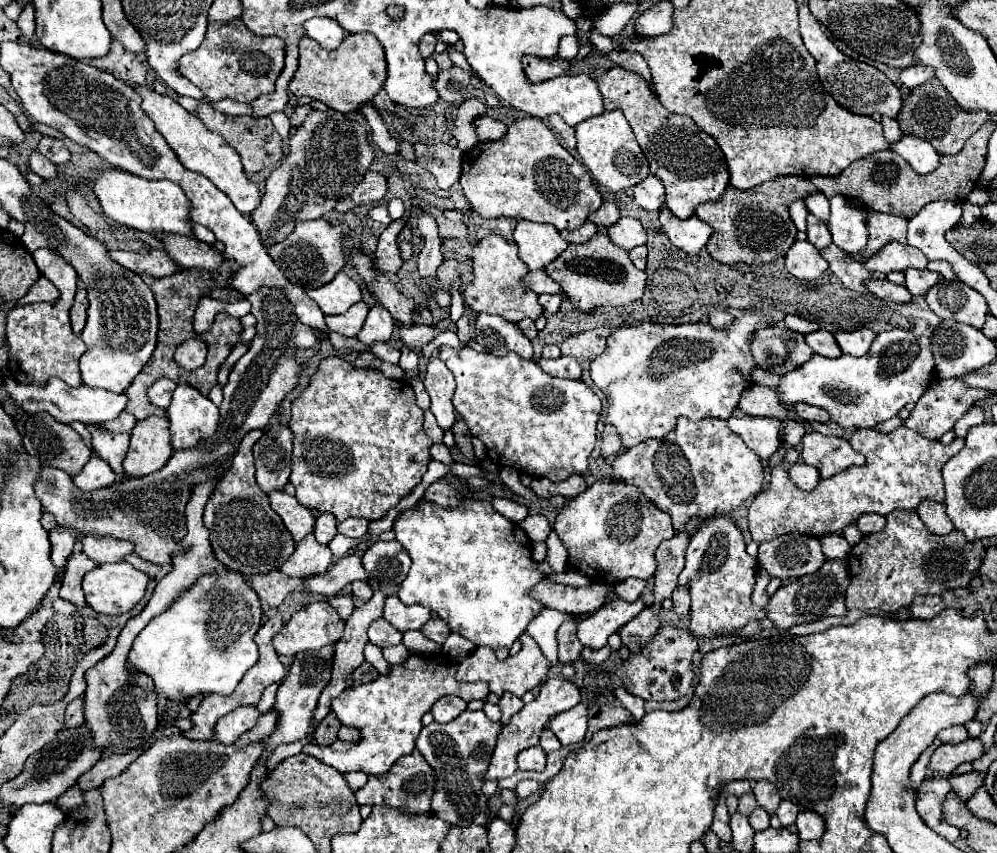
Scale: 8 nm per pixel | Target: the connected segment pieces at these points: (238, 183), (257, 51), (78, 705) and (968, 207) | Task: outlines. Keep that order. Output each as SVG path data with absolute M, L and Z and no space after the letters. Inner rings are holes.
M137 86L135 90L143 98L141 108L155 122L157 130L165 136L169 148L179 156L179 162L187 170L193 170L197 174L205 174L221 192L225 192L231 198L231 202L235 204L235 208L249 218L251 212L261 204L261 190L245 174L243 164L241 164L241 156L219 134L211 132L195 114L189 114L173 98L169 98L165 94L157 94L149 86Z
M239 18L217 24L211 22L203 44L179 60L179 72L191 80L209 102L231 98L253 102L261 94L275 90L275 80L285 64L285 42L279 36L257 36Z
M83 698L73 700L65 712L65 728L77 728L85 722L83 718Z
M965 202L965 204L963 204L963 216L961 216L961 222L959 222L959 224L967 226L967 224L973 224L975 220L979 220L979 218L981 218L981 208L975 206L975 204Z

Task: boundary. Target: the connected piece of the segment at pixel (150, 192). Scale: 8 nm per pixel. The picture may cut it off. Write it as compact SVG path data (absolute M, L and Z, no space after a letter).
M101 170L91 176L91 188L101 202L103 214L129 228L149 234L191 234L189 200L169 180L145 180L125 170Z

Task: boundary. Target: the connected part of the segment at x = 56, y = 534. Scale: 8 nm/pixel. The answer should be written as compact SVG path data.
M57 526L53 532L49 532L49 540L51 540L51 546L53 546L51 560L61 570L65 566L69 554L73 552L73 546L77 542L77 530Z

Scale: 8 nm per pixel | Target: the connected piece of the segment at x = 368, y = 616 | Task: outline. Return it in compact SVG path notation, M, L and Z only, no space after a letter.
M369 580L371 588L373 588L373 598L369 602L365 602L363 606L355 608L355 612L351 614L351 618L345 622L345 632L341 636L341 640L335 644L335 662L333 662L333 676L331 676L331 682L325 686L325 690L321 692L321 700L317 702L317 708L313 712L313 728L329 714L331 710L331 700L337 698L345 688L347 688L347 676L355 672L355 668L359 668L363 662L365 662L365 654L363 654L363 648L365 644L369 642L367 640L367 628L371 622L379 620L383 616L383 604L385 604L385 594L381 592L379 588L379 582L377 580Z

